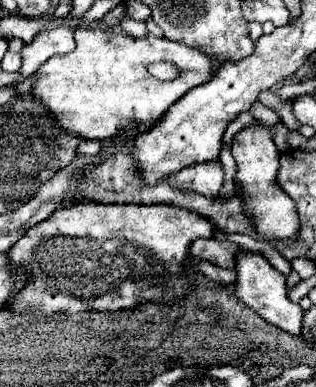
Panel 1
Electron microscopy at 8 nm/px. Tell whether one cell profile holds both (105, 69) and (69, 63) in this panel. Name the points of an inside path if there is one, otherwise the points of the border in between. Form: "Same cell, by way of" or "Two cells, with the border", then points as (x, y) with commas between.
Same cell, by way of (87, 67)

